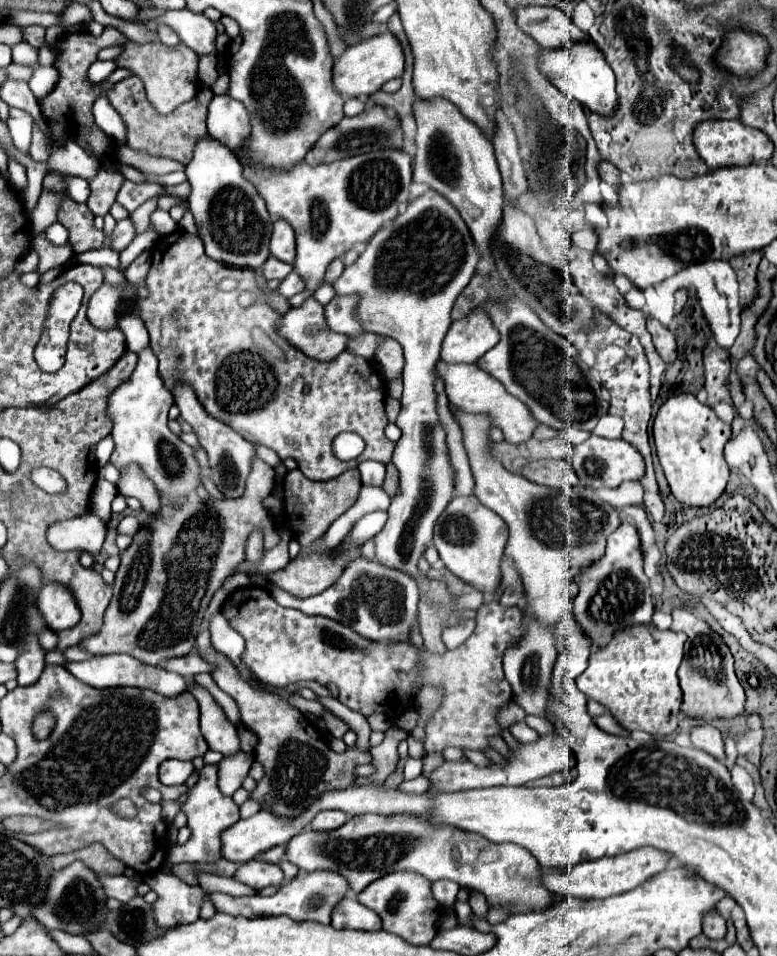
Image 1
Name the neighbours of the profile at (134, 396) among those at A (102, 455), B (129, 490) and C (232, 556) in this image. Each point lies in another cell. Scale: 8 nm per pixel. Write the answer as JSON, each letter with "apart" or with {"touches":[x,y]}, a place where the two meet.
{"A":{"touches":[113,447]},"B":{"touches":[146,477]},"C":{"touches":[184,497]}}

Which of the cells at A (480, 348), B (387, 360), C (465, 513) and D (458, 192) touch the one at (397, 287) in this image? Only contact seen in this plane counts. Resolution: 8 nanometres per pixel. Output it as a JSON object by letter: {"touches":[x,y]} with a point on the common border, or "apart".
{"A":{"touches":[443,340]},"B":{"touches":[402,352]},"C":{"touches":[439,516]},"D":{"touches":[462,219]}}

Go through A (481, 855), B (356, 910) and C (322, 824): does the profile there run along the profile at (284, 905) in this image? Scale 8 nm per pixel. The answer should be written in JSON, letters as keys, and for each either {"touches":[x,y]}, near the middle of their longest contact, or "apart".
{"A":{"touches":[329,870]},"B":{"touches":[333,908]},"C":"apart"}

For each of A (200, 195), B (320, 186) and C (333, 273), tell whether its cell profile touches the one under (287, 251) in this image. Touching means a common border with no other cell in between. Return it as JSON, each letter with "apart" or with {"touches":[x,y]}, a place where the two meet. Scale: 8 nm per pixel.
{"A":{"touches":[270,238]},"B":{"touches":[294,234]},"C":"apart"}

